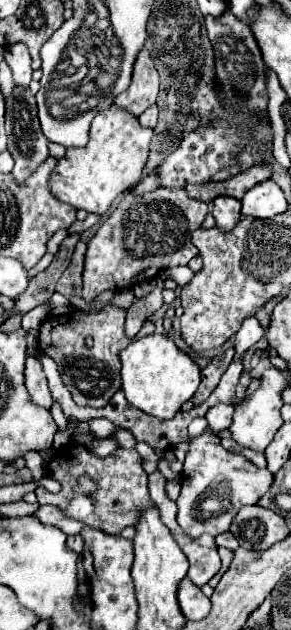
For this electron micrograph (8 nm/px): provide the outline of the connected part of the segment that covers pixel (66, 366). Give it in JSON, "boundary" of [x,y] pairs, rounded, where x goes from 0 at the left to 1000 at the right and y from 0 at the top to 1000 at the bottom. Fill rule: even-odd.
{"boundary":[[[368,486],[340,498],[230,498],[168,505],[134,521],[134,556],[175,565],[244,619],[251,635],[271,644],[347,648],[381,635],[381,629],[416,616],[416,556],[457,540],[430,533],[430,492],[402,486]],[[313,533],[326,549],[292,552],[292,537]]]}

